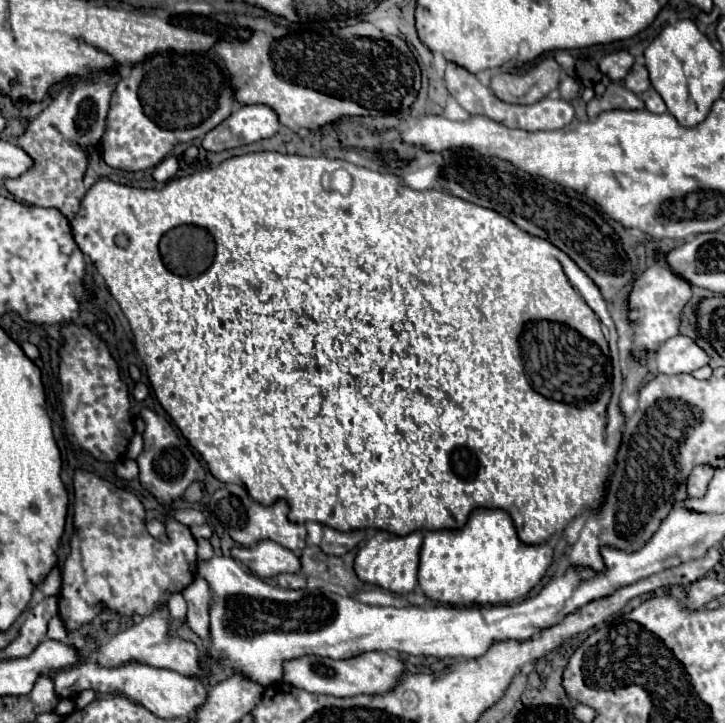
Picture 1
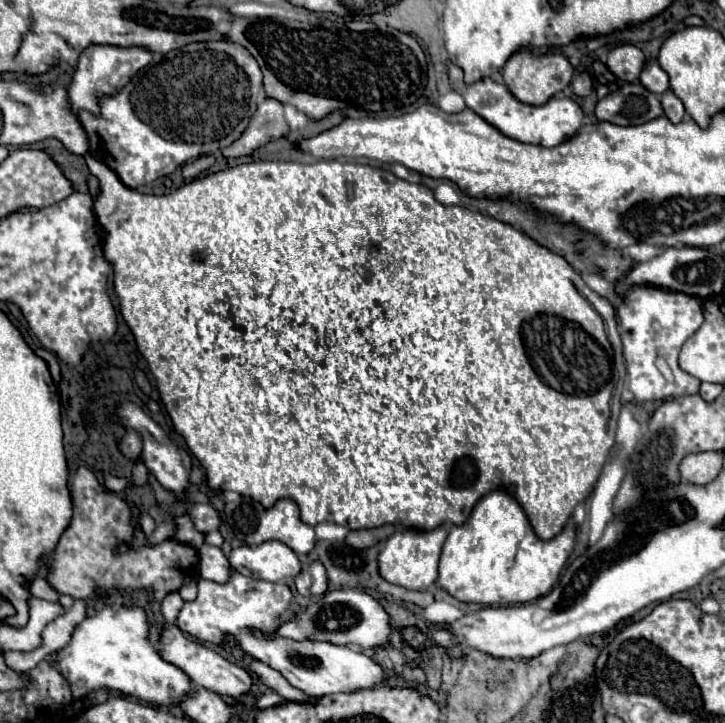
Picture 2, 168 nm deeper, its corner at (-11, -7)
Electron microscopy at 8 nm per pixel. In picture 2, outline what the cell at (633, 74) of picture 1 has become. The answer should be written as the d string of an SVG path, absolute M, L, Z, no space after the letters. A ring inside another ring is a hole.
M647 62L639 80L647 90L655 94L663 94L665 90L669 90L669 76L657 62Z

